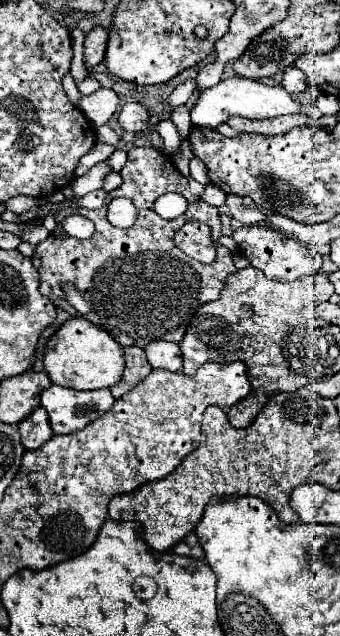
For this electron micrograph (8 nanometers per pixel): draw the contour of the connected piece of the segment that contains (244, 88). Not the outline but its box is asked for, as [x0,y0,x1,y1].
[192,78,304,128]

